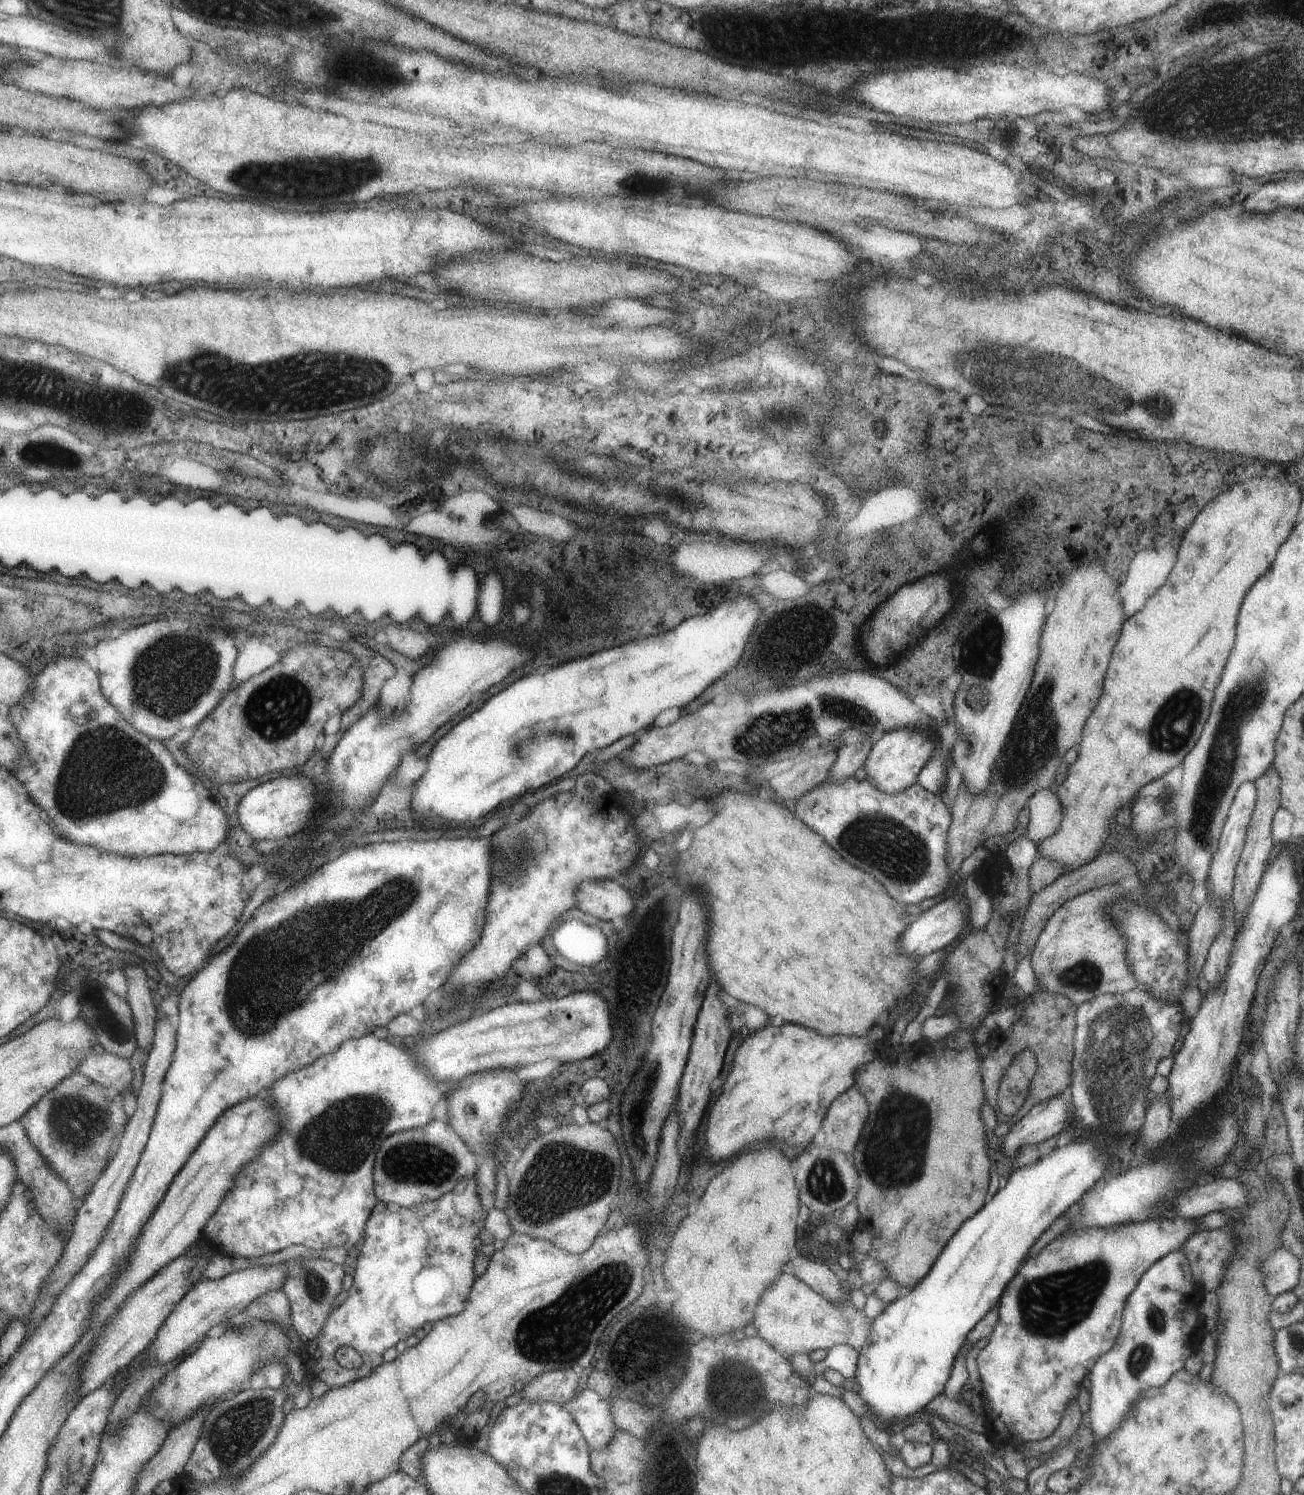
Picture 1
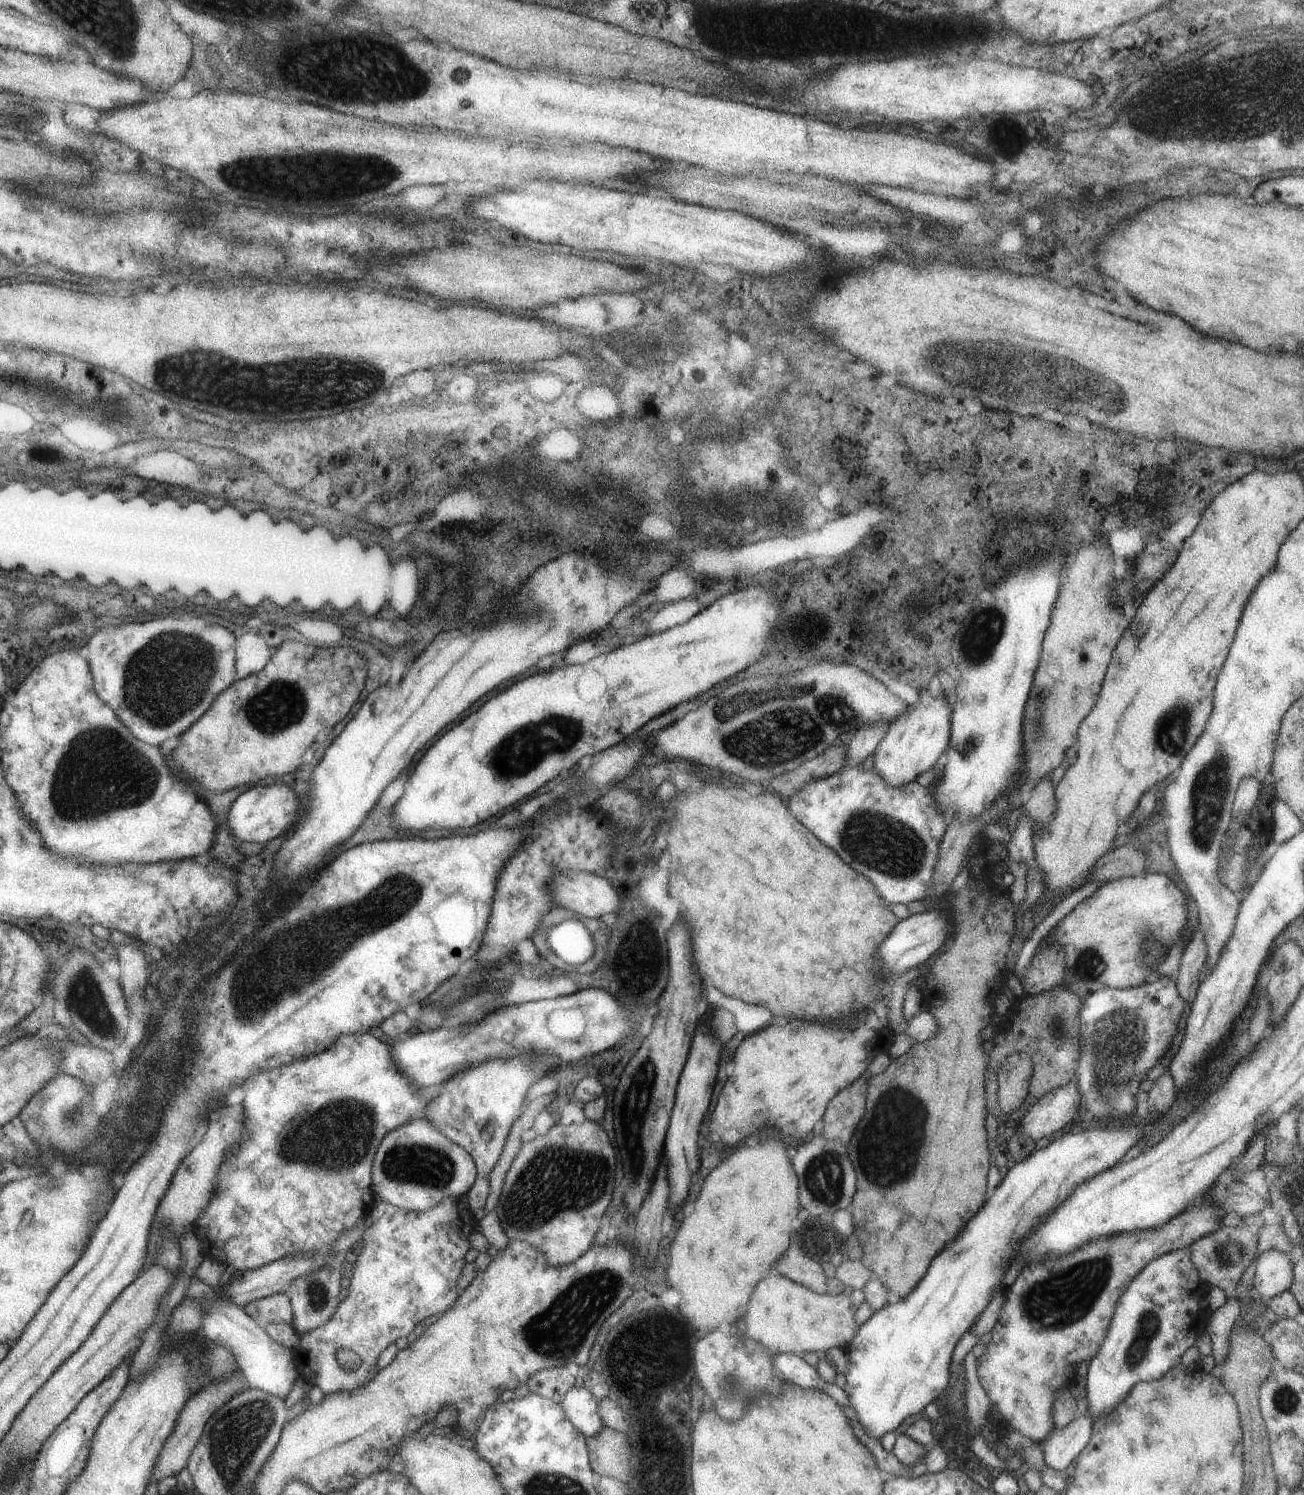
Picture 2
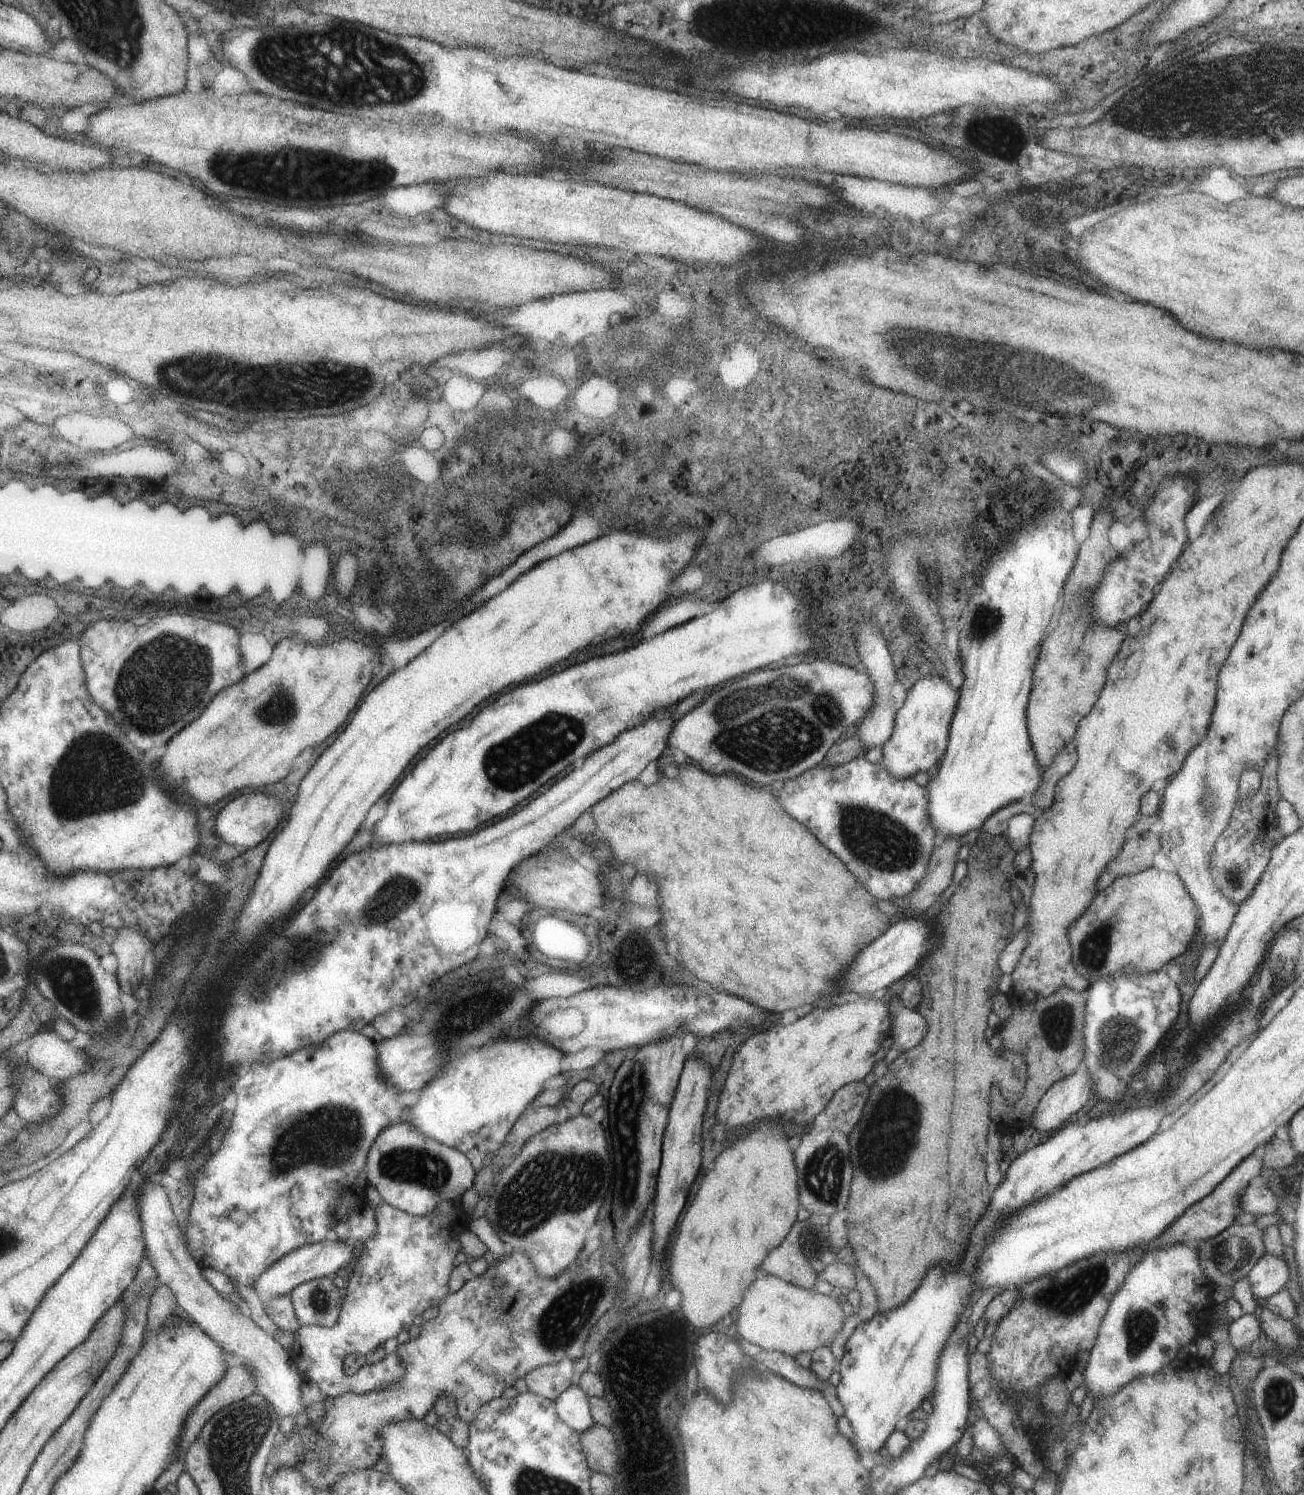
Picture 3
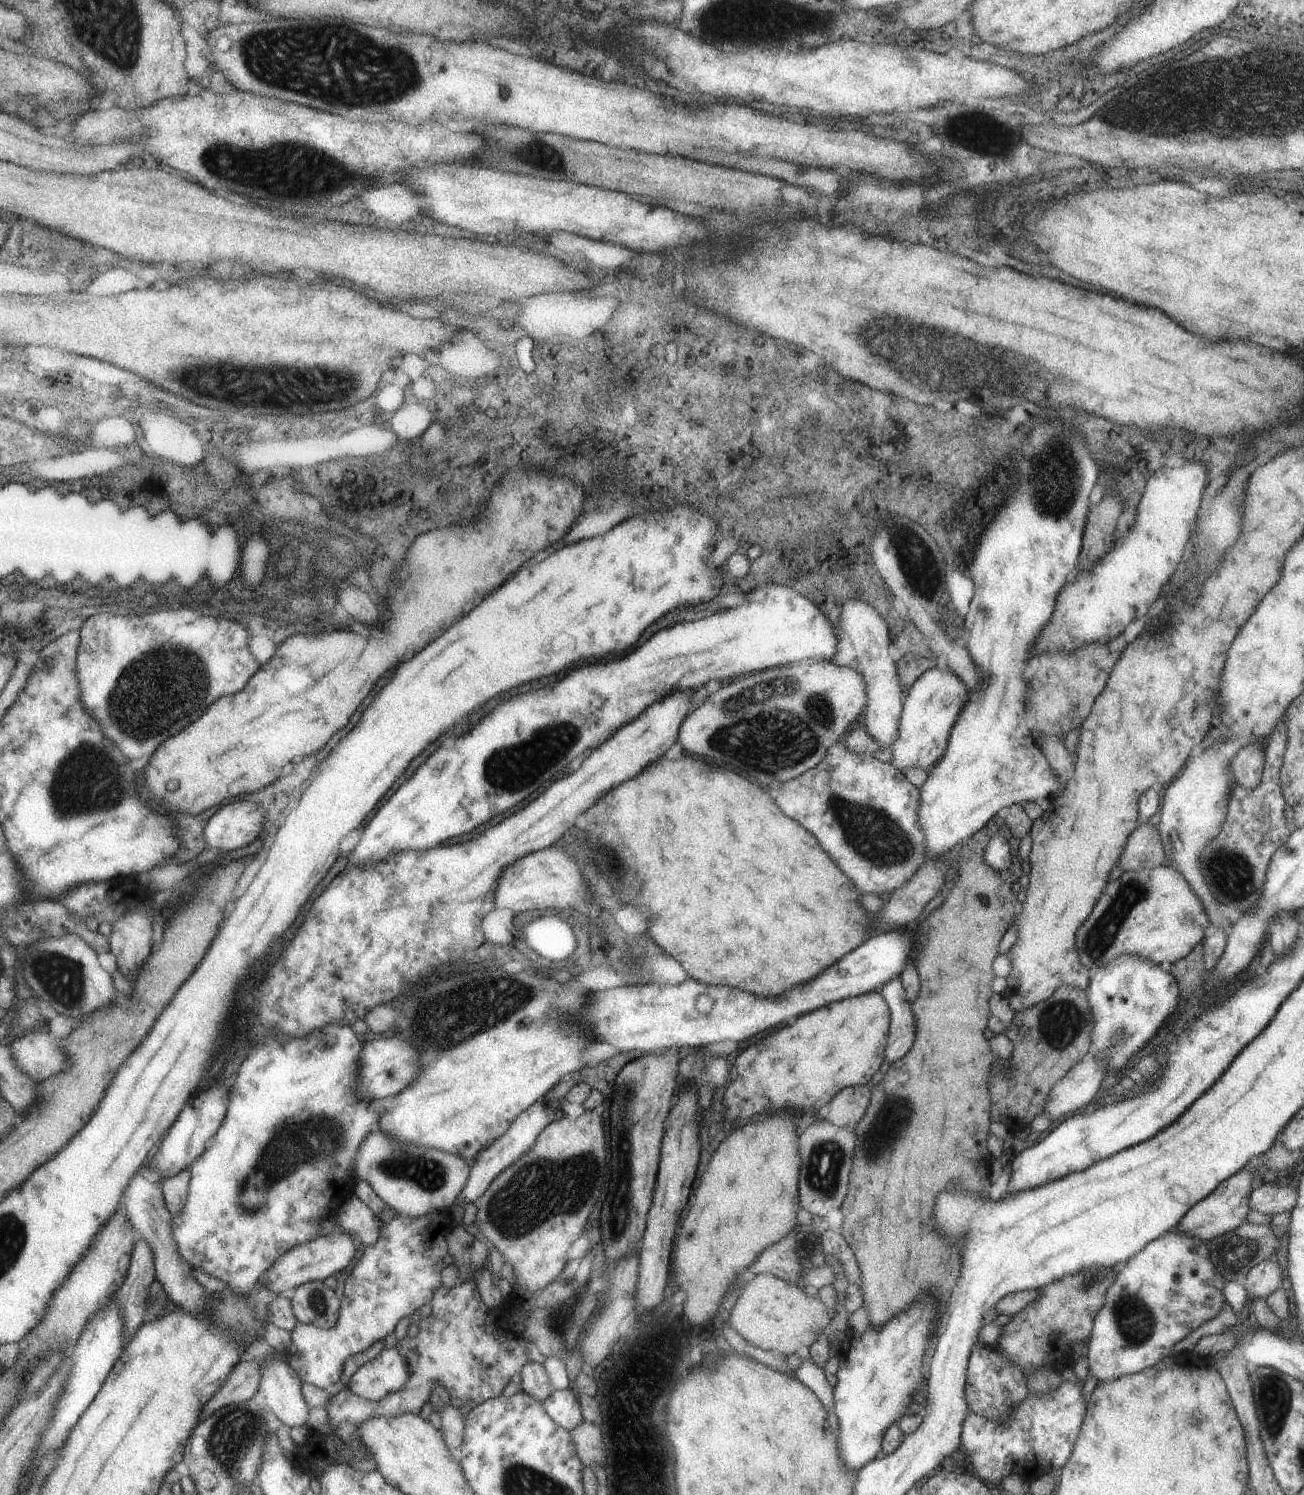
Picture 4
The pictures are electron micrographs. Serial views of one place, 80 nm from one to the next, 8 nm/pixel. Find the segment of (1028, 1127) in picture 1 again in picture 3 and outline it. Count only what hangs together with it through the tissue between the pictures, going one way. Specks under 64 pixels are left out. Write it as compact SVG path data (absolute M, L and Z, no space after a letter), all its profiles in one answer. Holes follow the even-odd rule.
M1082 1067L1053 1083L1033 1109L1030 1124L1037 1132L1051 1132L1065 1126L1069 1116L1083 1108L1091 1098L1088 1073Z

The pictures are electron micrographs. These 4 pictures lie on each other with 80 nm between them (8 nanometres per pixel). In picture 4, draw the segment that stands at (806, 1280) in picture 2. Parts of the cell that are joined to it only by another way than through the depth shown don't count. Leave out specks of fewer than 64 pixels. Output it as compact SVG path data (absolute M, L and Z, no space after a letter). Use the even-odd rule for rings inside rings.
M797 1225L789 1231L779 1242L764 1248L757 1260L746 1270L758 1275L771 1275L788 1283L799 1285L802 1278L802 1264L795 1251L795 1234L802 1229Z

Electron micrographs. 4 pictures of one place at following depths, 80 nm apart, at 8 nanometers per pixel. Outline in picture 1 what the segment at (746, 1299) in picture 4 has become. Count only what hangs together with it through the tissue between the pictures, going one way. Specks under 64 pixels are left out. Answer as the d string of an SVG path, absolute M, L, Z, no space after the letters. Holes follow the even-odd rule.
M781 1273L779 1278L764 1290L754 1310L752 1323L757 1329L757 1335L766 1340L779 1354L790 1357L794 1354L809 1354L812 1350L830 1349L835 1345L849 1345L860 1349L870 1343L869 1331L873 1320L857 1311L849 1302L835 1304L823 1298L808 1284L799 1280L795 1275Z

